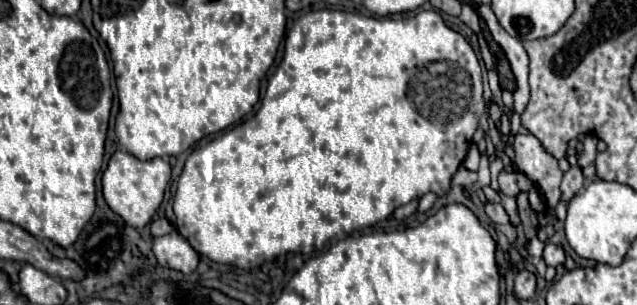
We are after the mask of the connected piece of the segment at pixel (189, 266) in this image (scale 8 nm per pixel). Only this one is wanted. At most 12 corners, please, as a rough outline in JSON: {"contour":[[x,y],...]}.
{"contour":[[177,231],[153,237],[163,267],[193,273],[199,255]]}

